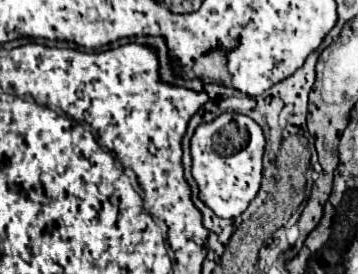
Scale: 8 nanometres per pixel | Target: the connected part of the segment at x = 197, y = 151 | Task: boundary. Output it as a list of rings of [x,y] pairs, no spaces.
[[[224,112],[212,122],[198,126],[198,132],[194,132],[194,138],[190,140],[192,176],[198,184],[200,200],[218,218],[240,216],[258,194],[265,146],[266,138],[262,128],[250,116],[234,112]]]

